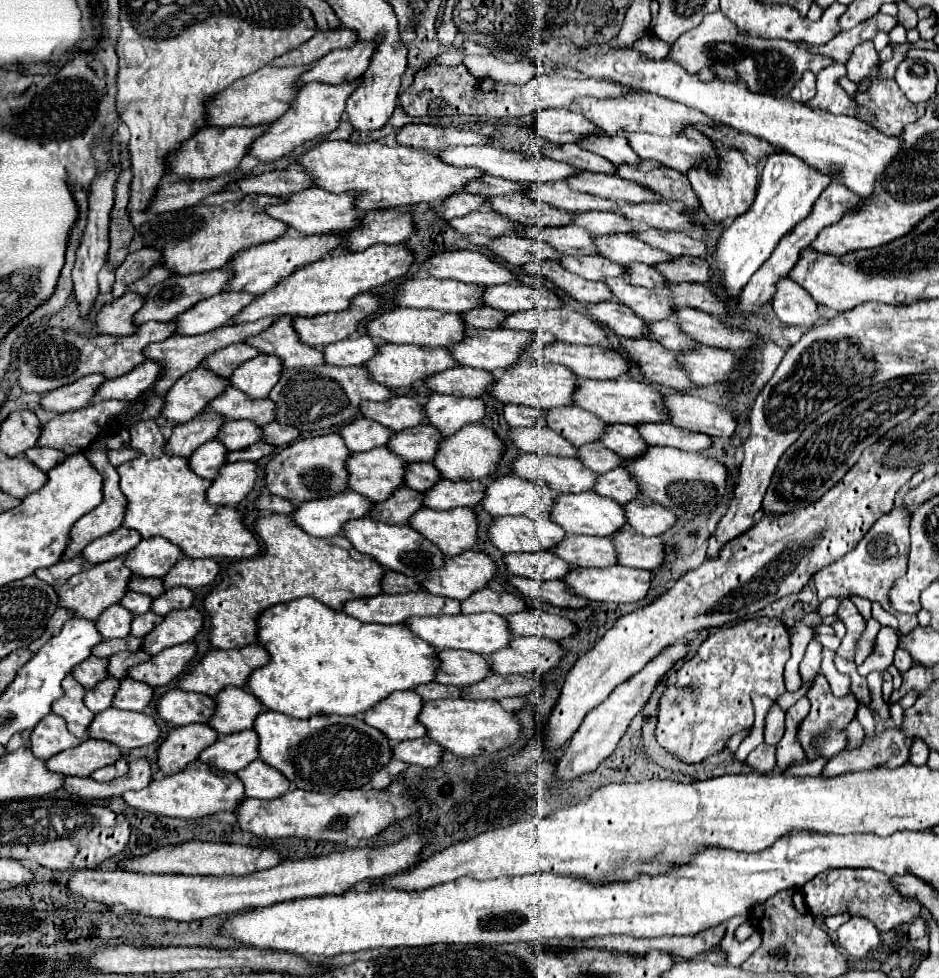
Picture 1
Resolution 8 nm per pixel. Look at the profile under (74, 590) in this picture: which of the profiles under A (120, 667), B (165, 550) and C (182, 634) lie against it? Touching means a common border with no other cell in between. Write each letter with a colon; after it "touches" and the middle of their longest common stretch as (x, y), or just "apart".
A: apart
B: touches (127, 565)
C: apart

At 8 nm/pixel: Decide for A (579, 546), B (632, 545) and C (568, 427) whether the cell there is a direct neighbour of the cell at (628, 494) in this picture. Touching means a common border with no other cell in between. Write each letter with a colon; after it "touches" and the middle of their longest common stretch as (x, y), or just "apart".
A: apart
B: apart
C: apart

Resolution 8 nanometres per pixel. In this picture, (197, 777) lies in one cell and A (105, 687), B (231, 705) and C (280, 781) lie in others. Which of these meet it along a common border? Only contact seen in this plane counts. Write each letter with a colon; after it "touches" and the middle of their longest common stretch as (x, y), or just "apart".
A: apart
B: apart
C: touches (242, 783)

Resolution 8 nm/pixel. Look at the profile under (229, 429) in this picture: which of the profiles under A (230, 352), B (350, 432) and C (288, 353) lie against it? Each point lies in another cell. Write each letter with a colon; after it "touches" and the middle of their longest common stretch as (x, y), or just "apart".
A: apart
B: apart
C: apart

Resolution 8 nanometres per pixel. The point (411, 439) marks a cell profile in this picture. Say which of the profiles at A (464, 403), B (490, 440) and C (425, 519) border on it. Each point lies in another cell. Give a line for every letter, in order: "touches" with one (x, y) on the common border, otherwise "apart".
A: touches (437, 429)
B: touches (437, 450)
C: apart

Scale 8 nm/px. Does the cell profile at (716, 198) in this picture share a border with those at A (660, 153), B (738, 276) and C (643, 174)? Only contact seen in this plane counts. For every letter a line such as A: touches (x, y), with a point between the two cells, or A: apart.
A: touches (698, 162)
B: touches (751, 203)
C: touches (693, 190)

